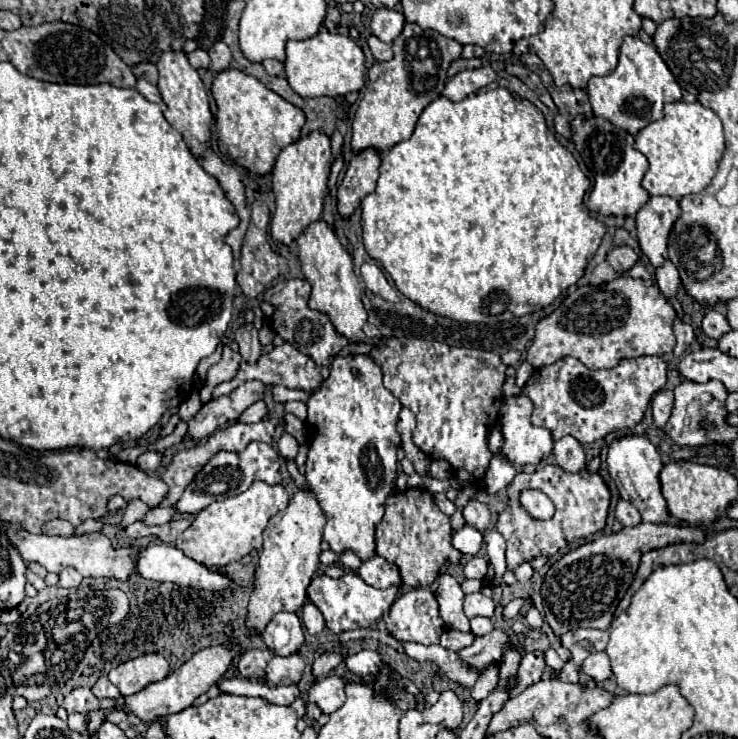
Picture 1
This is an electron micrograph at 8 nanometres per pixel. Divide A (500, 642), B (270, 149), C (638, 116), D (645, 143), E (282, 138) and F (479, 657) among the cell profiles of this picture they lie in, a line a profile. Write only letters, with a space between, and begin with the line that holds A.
A F
B E
C
D

